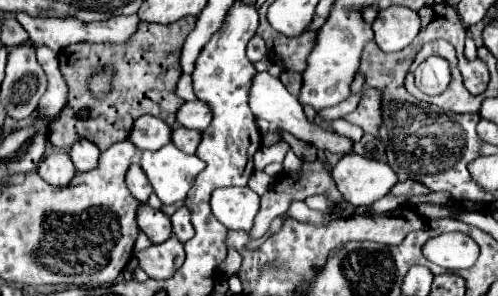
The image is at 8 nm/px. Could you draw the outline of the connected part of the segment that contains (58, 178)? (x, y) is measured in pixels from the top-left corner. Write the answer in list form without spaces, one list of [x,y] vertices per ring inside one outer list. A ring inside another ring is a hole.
[[[66,151],[50,153],[38,167],[38,175],[48,181],[50,185],[68,185],[70,179],[76,175],[74,163]]]

